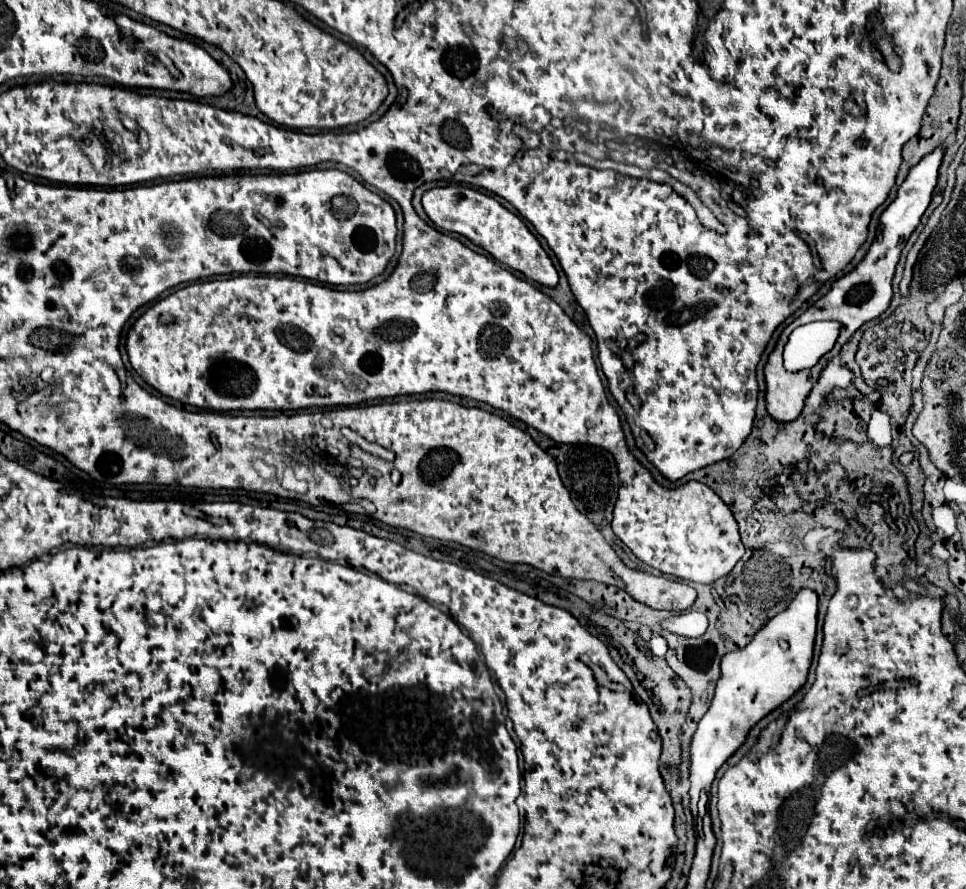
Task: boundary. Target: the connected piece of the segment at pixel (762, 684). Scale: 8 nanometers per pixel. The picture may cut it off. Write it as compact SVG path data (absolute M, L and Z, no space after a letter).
M799 590L791 604L773 616L745 648L723 656L713 702L699 720L691 740L689 792L709 792L715 772L745 742L747 732L805 684L813 658L817 606L819 598L813 590Z

